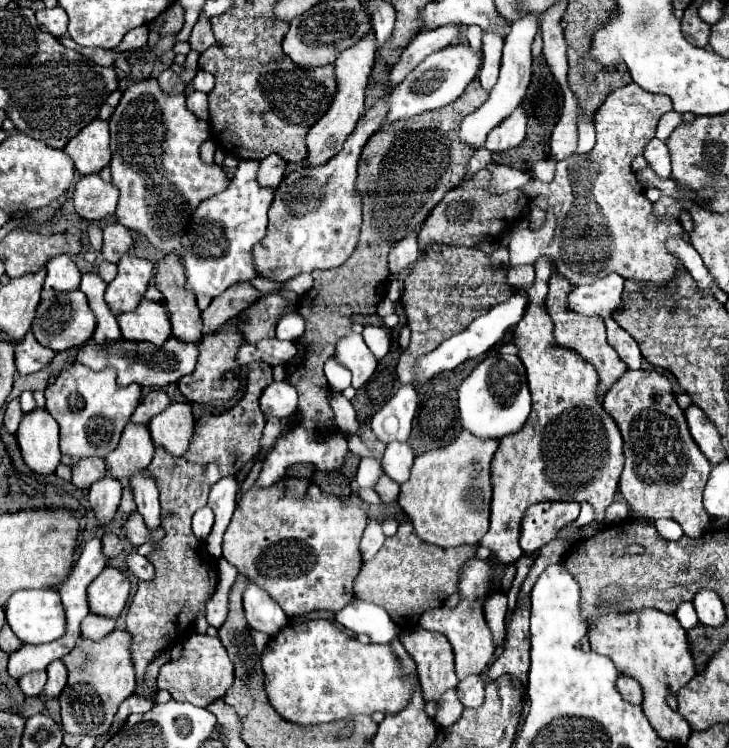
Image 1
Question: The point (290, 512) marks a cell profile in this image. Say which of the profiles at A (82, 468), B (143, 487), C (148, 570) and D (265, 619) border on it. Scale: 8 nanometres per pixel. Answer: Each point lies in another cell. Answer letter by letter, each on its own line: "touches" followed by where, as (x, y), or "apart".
A: apart
B: apart
C: apart
D: touches (270, 596)

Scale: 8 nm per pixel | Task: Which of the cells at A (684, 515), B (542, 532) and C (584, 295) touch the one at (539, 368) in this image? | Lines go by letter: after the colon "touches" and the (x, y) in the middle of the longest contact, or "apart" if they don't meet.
A: touches (612, 419)
B: touches (533, 504)
C: apart

